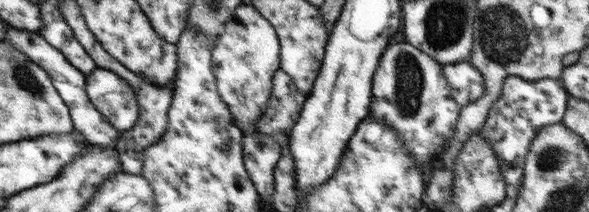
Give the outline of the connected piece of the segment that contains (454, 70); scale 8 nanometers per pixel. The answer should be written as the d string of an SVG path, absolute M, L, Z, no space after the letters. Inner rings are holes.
M469 62L446 64L444 76L461 106L467 106L485 94L483 75Z

